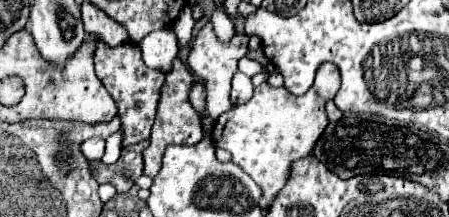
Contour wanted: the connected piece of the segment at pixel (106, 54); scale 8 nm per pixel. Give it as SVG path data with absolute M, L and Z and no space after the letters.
M133 40L123 42L117 48L111 48L111 46L105 46L105 42L99 42L95 50L95 74L103 82L105 90L111 94L111 98L115 100L119 108L121 130L123 130L121 146L125 148L125 146L147 140L155 120L157 92L161 90L161 82L165 80L165 74L161 74L161 70L153 70L145 66L141 58L141 48Z

